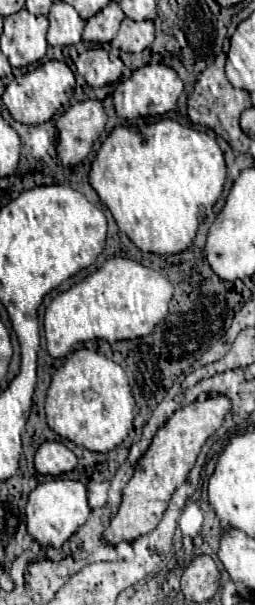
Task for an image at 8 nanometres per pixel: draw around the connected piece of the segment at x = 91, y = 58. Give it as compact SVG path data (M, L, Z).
M102 47L86 50L78 56L75 65L87 84L95 88L119 82L125 68L119 57L111 60L108 51Z

